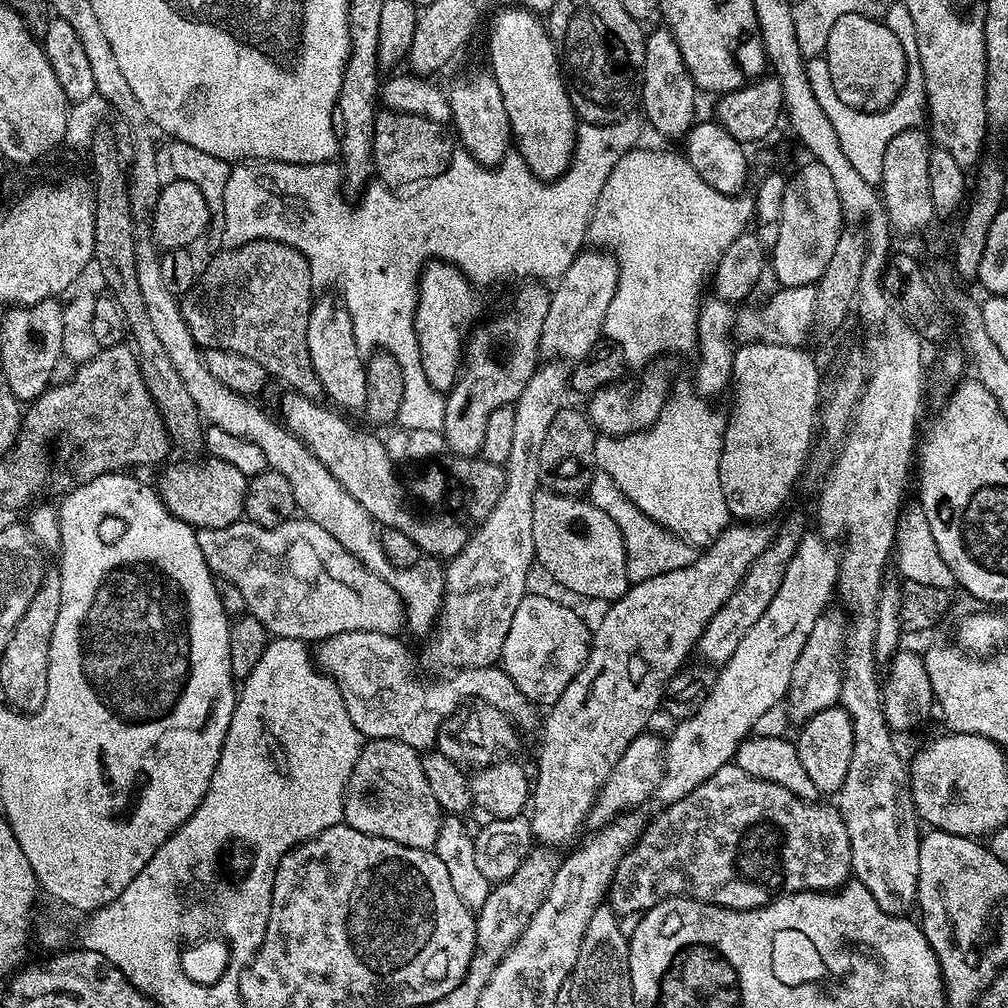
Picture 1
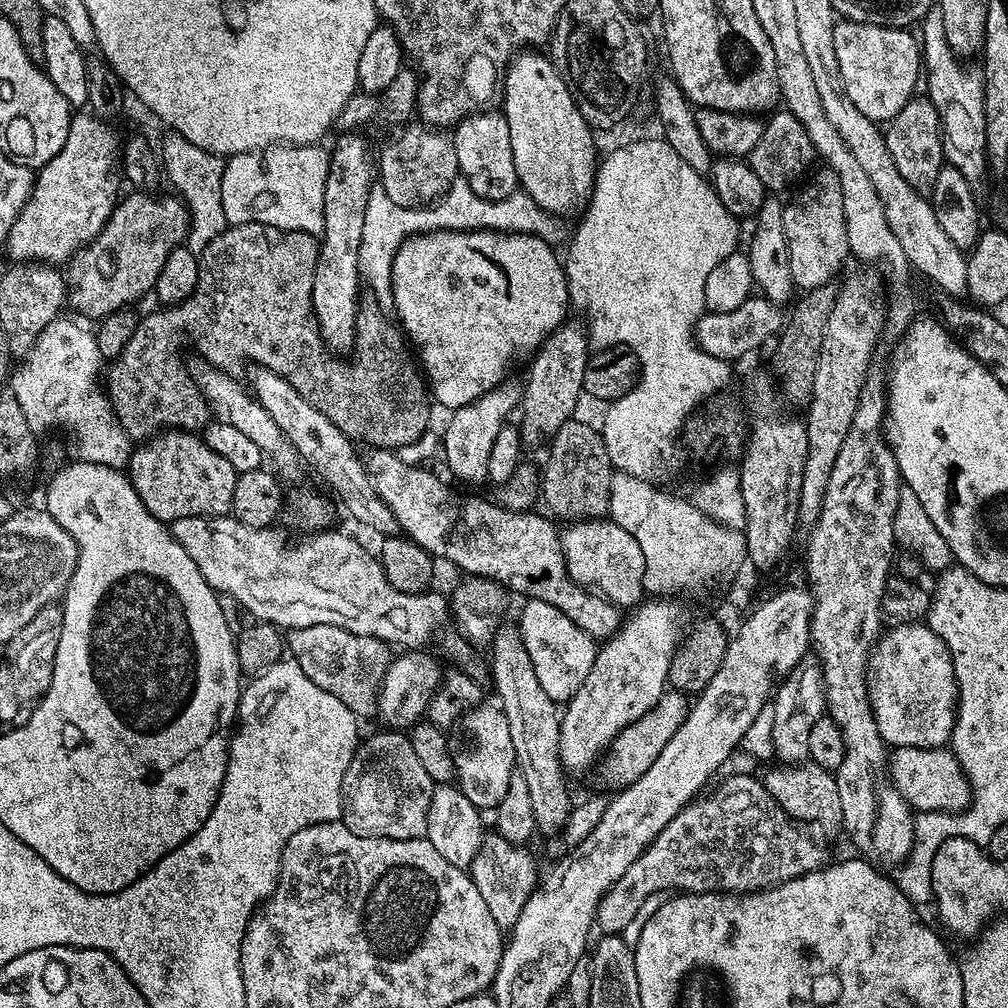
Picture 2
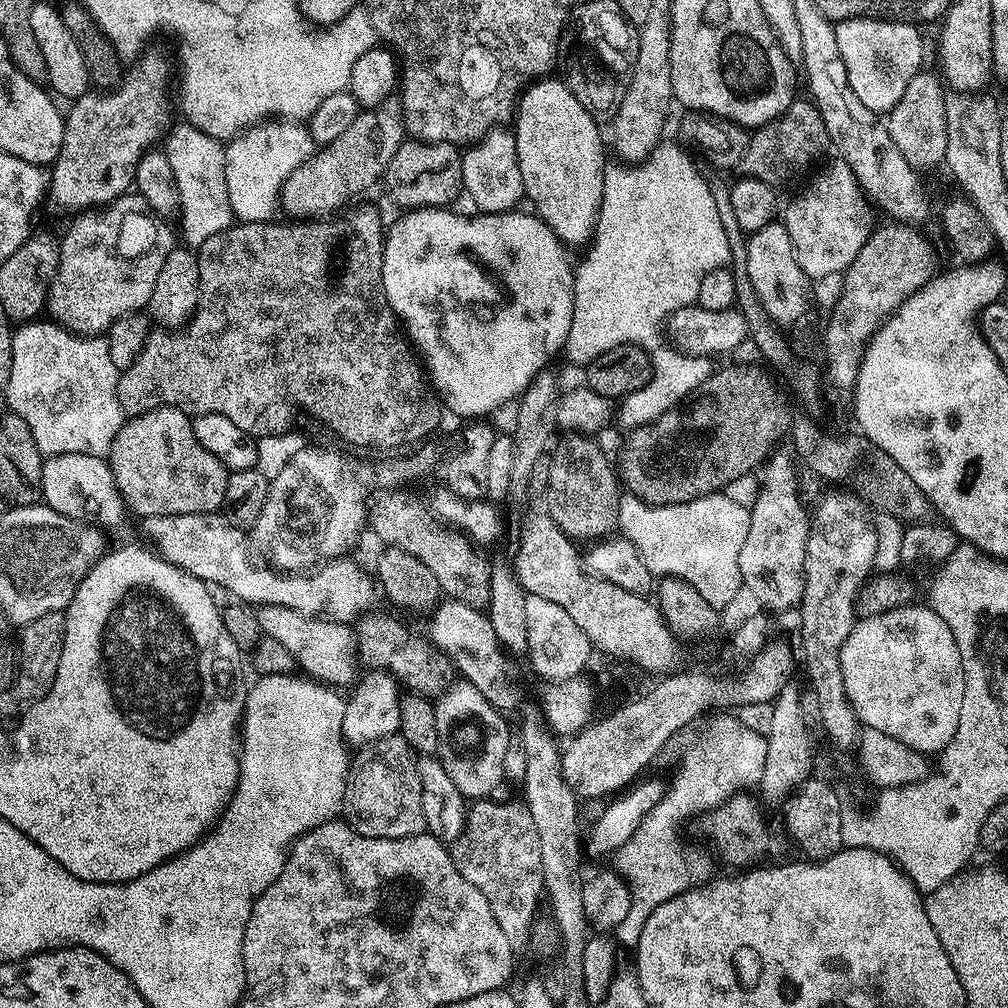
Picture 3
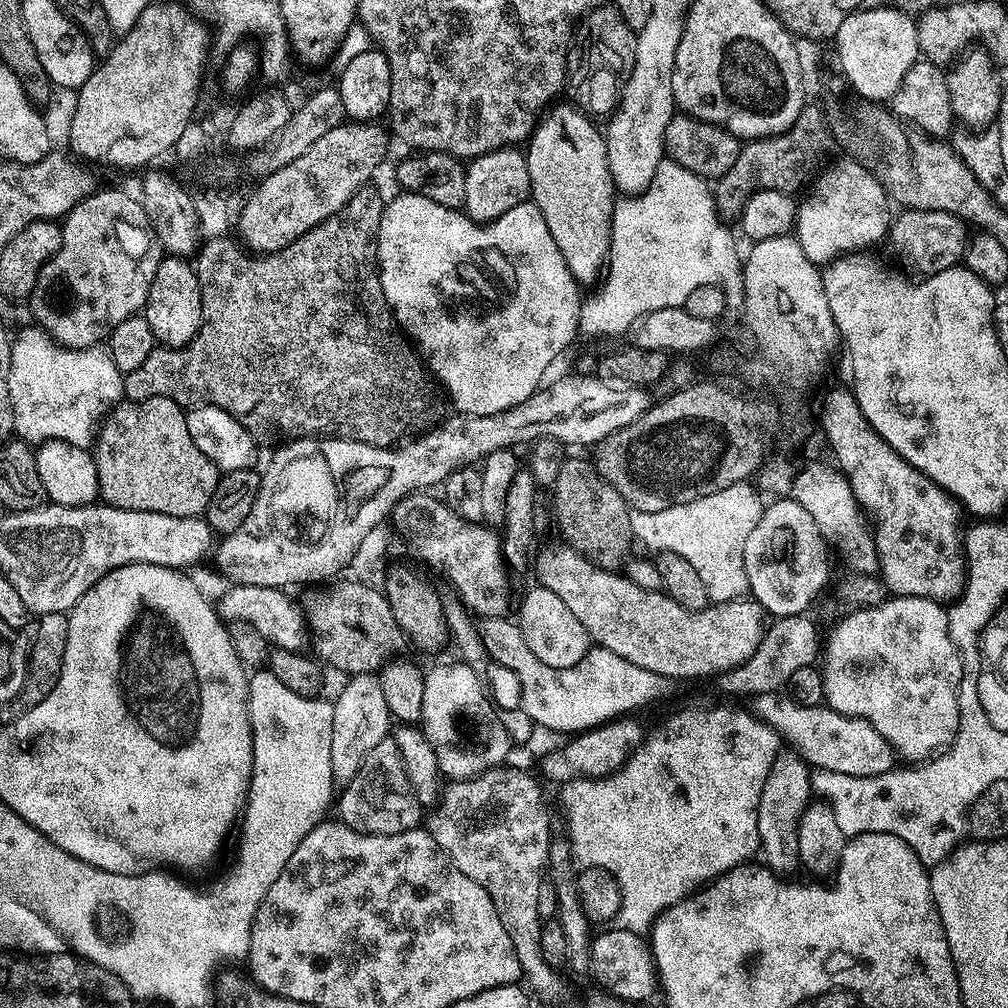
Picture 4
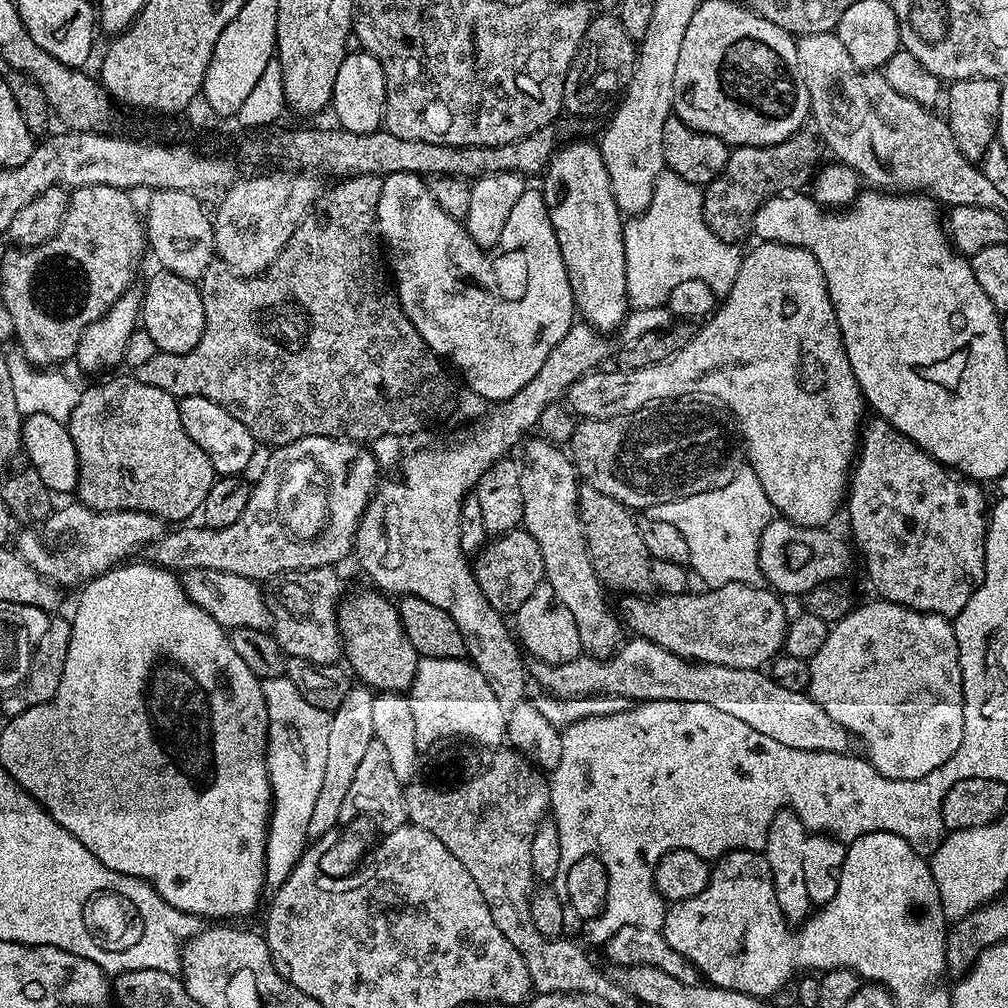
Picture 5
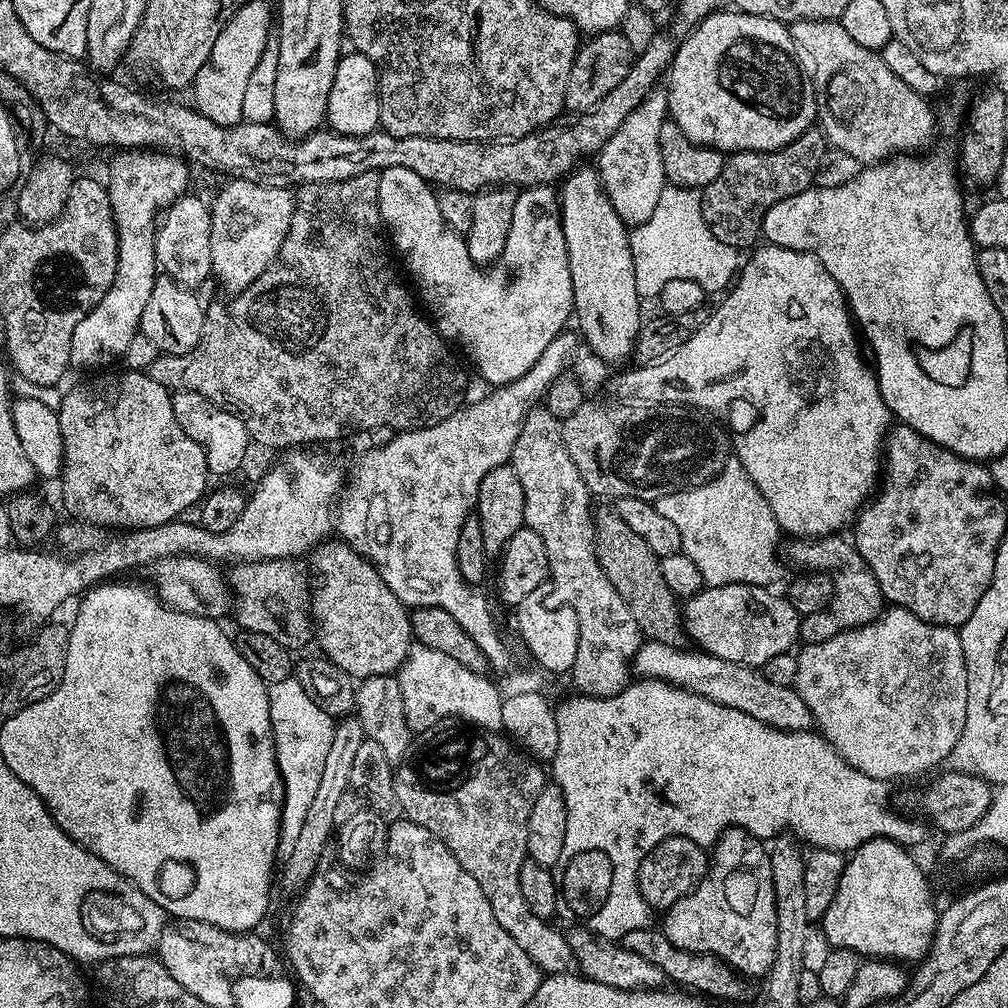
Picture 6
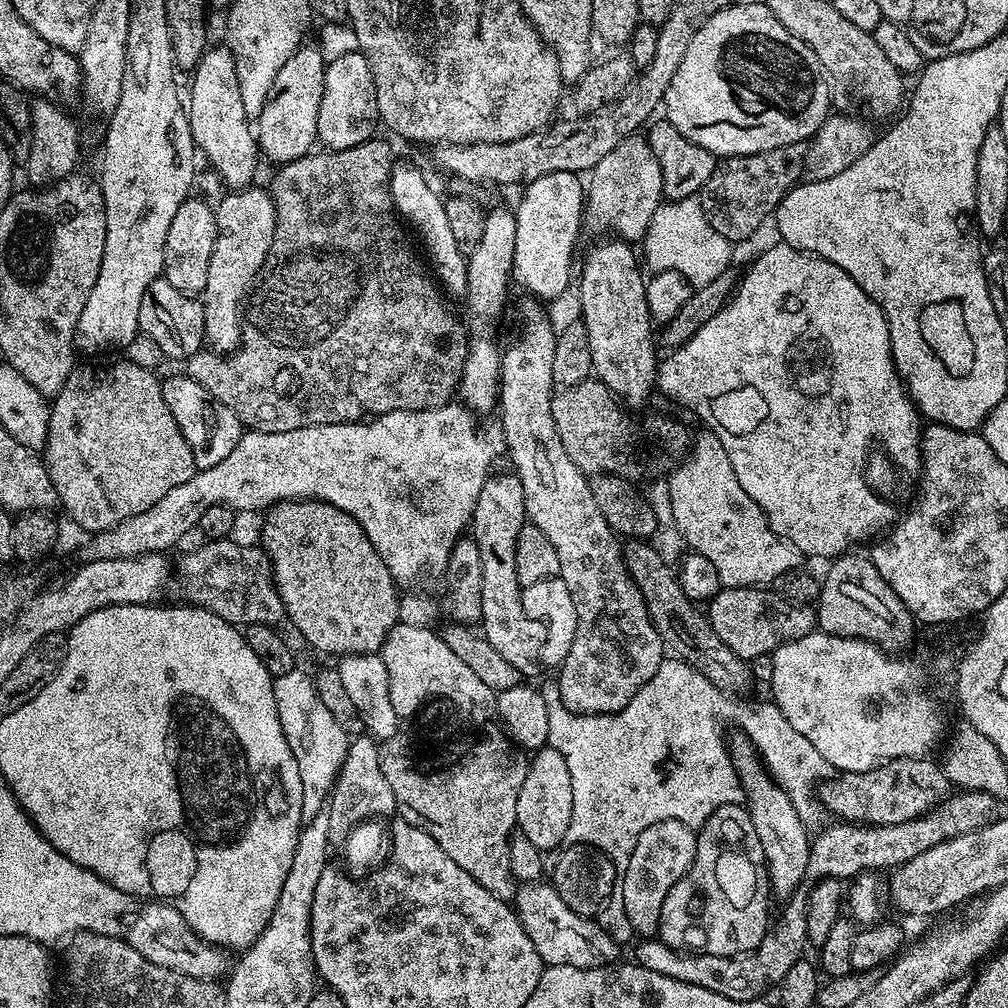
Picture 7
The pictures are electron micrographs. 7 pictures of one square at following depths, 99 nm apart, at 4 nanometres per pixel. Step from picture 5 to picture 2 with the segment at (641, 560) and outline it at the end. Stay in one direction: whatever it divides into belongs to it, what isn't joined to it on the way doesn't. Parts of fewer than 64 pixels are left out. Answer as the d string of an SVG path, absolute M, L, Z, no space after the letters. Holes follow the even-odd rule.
M573 418L550 437L549 444L552 445L548 448L548 461L542 464L542 500L552 507L551 515L561 516L564 522L607 517L614 469L610 454L606 454L603 435Z

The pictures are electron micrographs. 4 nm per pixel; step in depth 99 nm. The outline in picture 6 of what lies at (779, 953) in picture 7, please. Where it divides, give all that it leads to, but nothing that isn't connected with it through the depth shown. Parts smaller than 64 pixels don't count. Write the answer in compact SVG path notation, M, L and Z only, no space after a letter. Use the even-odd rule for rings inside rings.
M651 927L642 930L632 930L626 934L622 941L624 948L634 951L636 954L646 958L648 962L654 963L662 970L664 976L678 986L694 991L699 995L714 1000L736 1000L743 996L743 979L739 973L726 961L719 959L706 952L687 951L682 947L676 947L669 942L661 929Z

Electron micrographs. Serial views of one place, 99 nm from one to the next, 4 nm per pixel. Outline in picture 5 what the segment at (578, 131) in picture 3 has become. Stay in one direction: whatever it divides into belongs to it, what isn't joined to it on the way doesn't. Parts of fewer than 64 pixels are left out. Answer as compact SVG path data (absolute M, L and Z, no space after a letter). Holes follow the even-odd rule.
M584 138L557 147L556 155L542 173L543 180L544 201L562 250L576 311L600 332L615 333L630 311L626 290L625 221L616 204L610 174L606 174L606 162L602 162L599 147L595 143L587 144Z

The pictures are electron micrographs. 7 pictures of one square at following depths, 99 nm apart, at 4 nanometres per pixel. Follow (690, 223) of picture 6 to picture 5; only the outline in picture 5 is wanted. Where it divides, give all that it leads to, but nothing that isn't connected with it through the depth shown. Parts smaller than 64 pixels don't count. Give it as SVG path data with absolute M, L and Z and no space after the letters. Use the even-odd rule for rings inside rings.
M663 171L654 186L654 198L650 198L650 206L644 212L631 217L624 226L624 245L626 246L626 290L628 303L632 308L662 308L670 298L670 290L690 278L698 278L714 290L717 297L727 296L734 286L734 278L738 278L742 252L737 245L728 244L710 226L706 226L704 217L704 194L701 185L686 182L686 178L678 178L678 174Z

